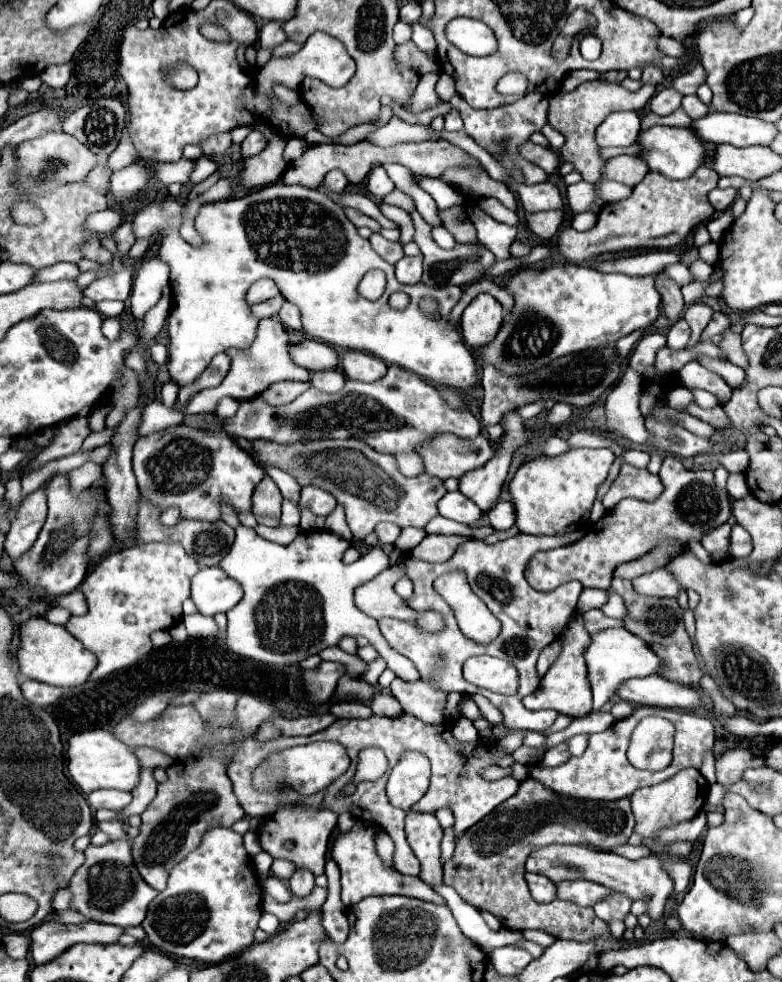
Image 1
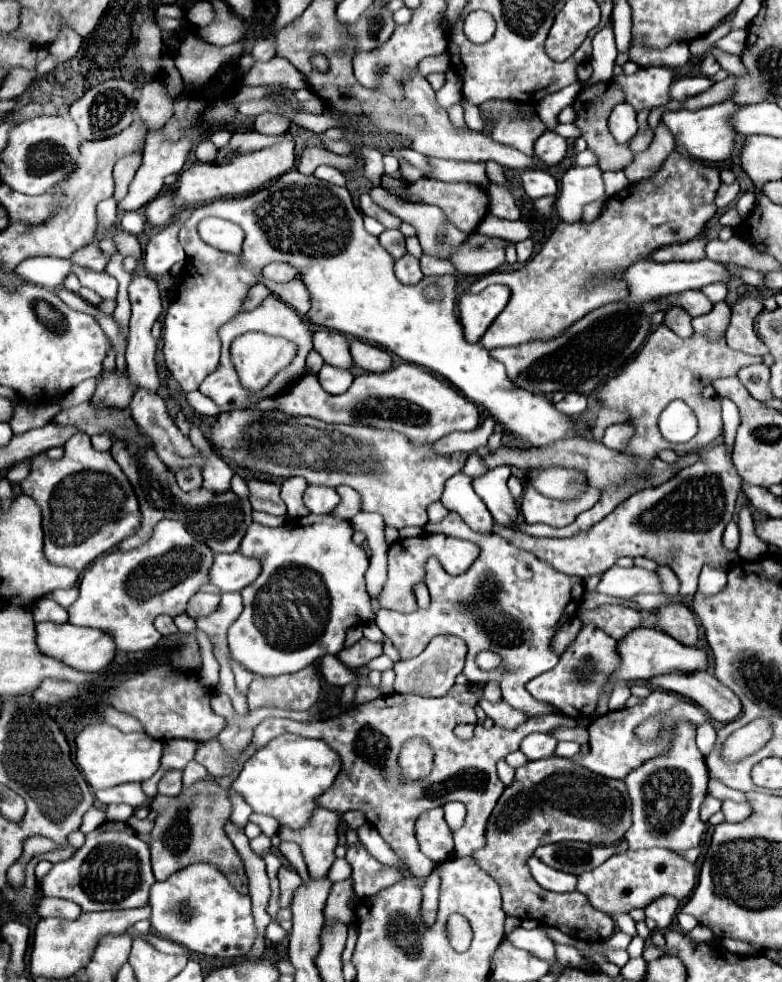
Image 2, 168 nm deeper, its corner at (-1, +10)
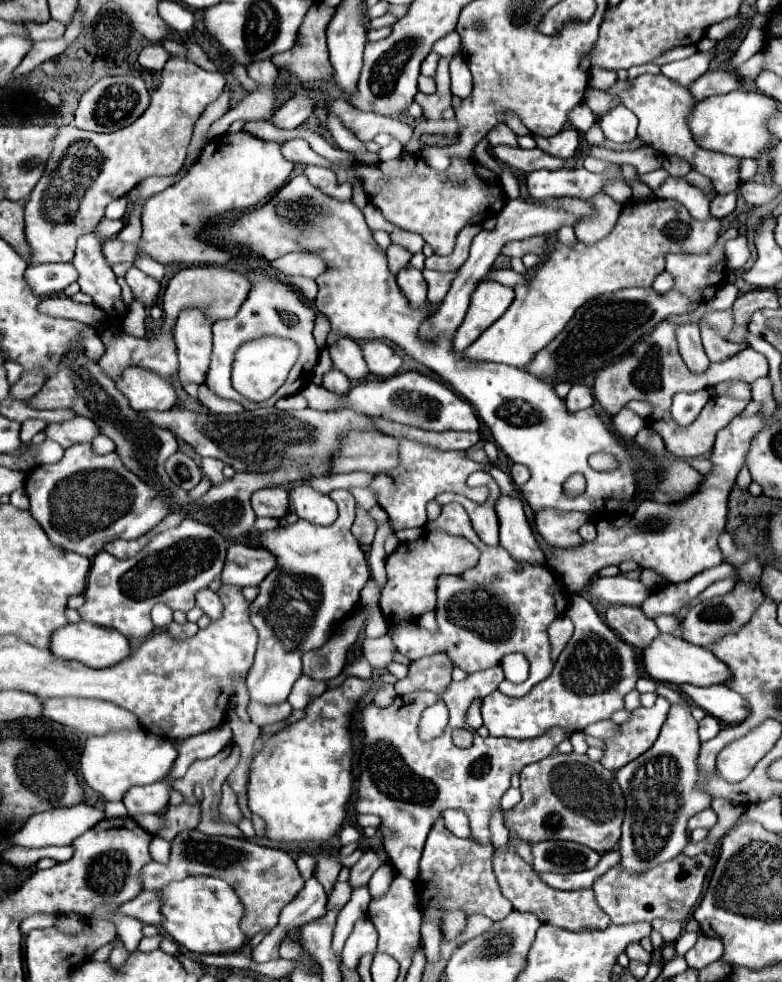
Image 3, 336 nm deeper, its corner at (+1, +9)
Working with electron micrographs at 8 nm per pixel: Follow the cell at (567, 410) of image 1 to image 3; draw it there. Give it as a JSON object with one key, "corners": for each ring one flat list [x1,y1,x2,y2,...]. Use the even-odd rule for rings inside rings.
{"corners":[[574,383,574,387,570,389,570,393,566,397,568,411,580,411,584,407,590,407,592,403,594,403,592,389,586,383]]}

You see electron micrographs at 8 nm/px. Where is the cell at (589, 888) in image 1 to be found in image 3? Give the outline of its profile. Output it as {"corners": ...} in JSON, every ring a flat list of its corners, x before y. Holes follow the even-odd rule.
{"corners":[[700,853,696,857,678,855,676,859,662,863,660,867,654,867,652,871,632,877,622,871,620,865,612,867,606,875,602,875,594,883,594,893,598,905,608,913,614,925,630,925,630,923,652,923,654,919,666,919,666,921,680,921,686,923,690,919,690,913,698,905,704,889,704,879,712,867,712,857,706,853],[668,901,682,901,680,911,672,911,668,907]]}

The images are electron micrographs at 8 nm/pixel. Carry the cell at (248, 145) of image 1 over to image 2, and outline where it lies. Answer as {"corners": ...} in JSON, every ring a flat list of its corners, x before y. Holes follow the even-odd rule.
{"corners":[[260,114,256,120,254,120,254,130,260,132,260,134,284,134,286,130,290,128,290,122,282,116,276,116,276,114]]}

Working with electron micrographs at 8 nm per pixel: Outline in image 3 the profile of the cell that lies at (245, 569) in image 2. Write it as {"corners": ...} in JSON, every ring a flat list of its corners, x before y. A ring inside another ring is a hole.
{"corners":[[232,543,228,547,222,581,238,587,260,585,268,571,276,567,276,557,264,547,252,547,246,543]]}

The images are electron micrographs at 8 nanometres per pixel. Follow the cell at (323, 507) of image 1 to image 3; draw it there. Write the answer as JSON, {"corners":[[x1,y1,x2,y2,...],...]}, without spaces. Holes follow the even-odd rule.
{"corners":[[298,485,290,489,288,499,290,505,294,507,294,513,308,523,332,525,336,521,338,515,336,503,328,495,312,489,310,485]]}

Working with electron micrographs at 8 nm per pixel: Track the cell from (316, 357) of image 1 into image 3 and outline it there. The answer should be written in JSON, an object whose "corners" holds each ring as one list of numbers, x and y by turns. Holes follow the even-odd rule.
{"corners":[[340,339,336,347,332,347,330,357,334,361,334,367,340,369,350,381,364,381,370,375,362,347,352,339]]}

